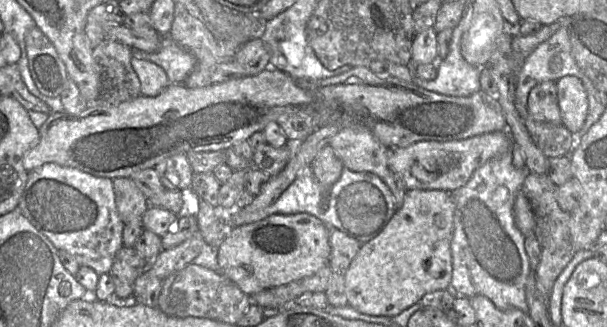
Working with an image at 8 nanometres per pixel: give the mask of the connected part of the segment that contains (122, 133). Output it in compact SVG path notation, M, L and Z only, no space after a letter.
M269 67L262 71L261 73L254 76L247 76L245 78L230 80L226 82L221 82L217 84L211 84L205 87L199 88L188 88L183 84L170 84L166 89L164 89L160 94L154 97L149 96L139 96L135 99L122 102L118 105L88 105L87 109L77 115L71 115L66 112L50 113L47 120L39 128L40 141L39 143L30 149L24 155L24 168L27 172L30 172L45 163L57 163L63 167L70 167L82 172L88 173L95 177L100 178L110 178L112 180L116 178L130 178L132 175L139 171L148 168L154 168L157 164L163 160L177 155L177 154L188 154L189 152L211 152L211 151L226 151L232 149L235 145L242 141L249 140L249 138L256 132L263 132L268 123L272 121L277 121L279 117L283 115L296 115L300 117L306 127L308 128L308 135L317 129L320 129L328 125L336 125L339 128L344 127L363 127L372 132L372 134L378 139L378 141L384 146L392 148L405 148L414 143L420 141L453 141L462 140L469 137L481 135L484 133L495 132L495 131L506 131L507 123L506 117L503 113L502 107L497 99L497 96L492 96L483 91L482 89L476 93L467 97L455 97L439 94L437 92L432 92L425 90L413 83L408 83L394 78L381 78L374 74L369 67L355 67L351 70L342 73L337 76L333 76L326 79L320 80L310 80L294 78L289 74Z

